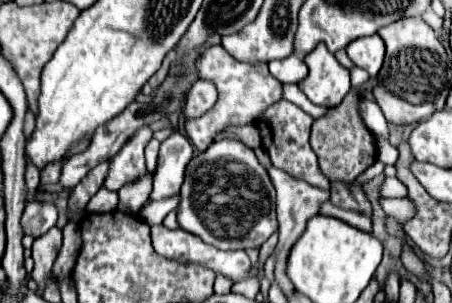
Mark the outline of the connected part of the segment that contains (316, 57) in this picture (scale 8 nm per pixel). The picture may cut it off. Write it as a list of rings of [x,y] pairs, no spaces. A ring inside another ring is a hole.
[[[319,44],[305,56],[309,76],[299,82],[303,94],[317,106],[339,106],[345,94],[351,90],[349,70],[343,68],[325,44]]]

